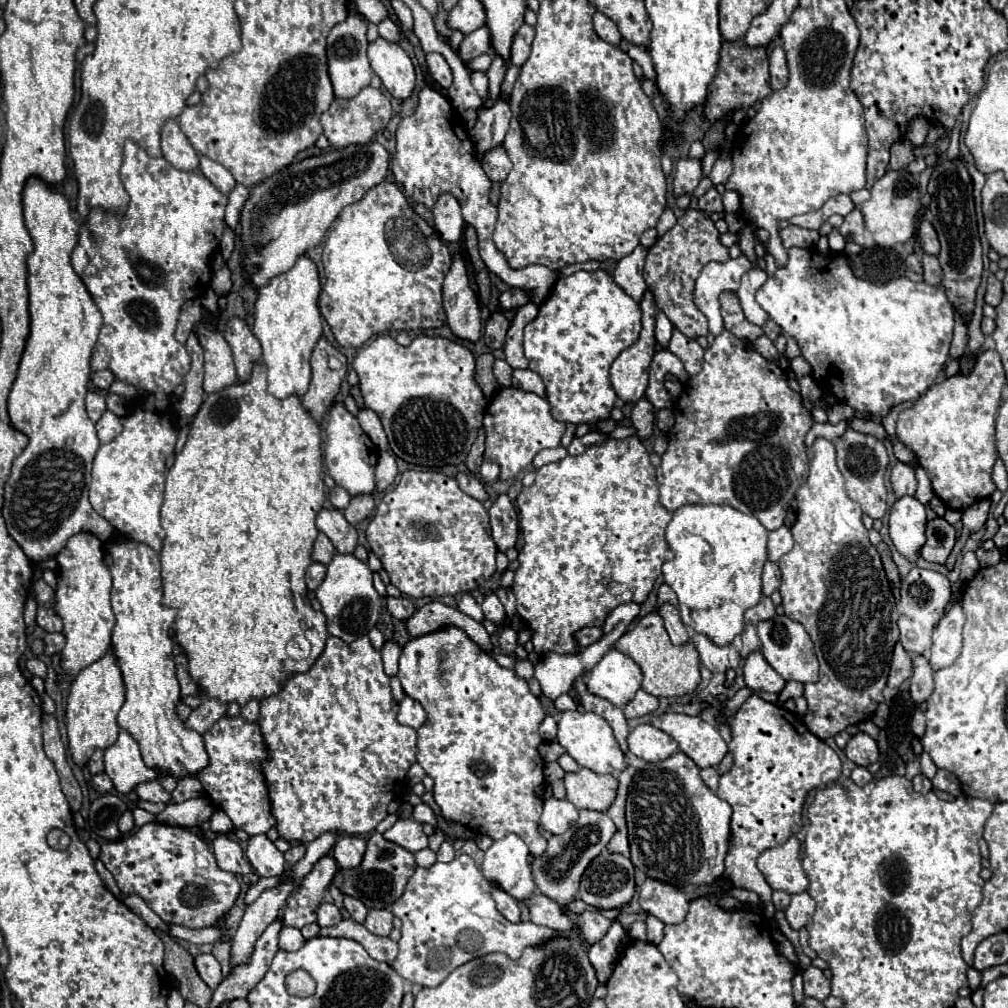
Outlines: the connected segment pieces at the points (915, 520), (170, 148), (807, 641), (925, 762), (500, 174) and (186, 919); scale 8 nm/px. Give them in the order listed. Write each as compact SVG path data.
M901 497L889 511L889 535L897 551L915 561L925 543L925 507L915 497Z
M169 119L161 131L161 149L163 157L177 169L195 171L199 167L197 153L185 133L181 131L177 119Z
M775 615L773 619L761 621L757 625L761 651L767 663L785 679L785 681L799 681L799 683L817 683L819 679L819 665L815 657L815 649L811 637L803 629L801 623L791 621L787 615Z
M921 753L919 759L921 759L921 771L923 771L923 775L925 775L927 779L933 779L935 773L937 773L937 765L933 763L933 759L929 759L927 753Z
M503 147L491 149L483 157L483 169L493 183L503 183L511 171L511 159L507 157Z
M147 823L117 841L103 843L99 859L111 871L123 895L139 895L171 925L191 929L217 925L239 895L237 877L219 869L211 847L183 827Z

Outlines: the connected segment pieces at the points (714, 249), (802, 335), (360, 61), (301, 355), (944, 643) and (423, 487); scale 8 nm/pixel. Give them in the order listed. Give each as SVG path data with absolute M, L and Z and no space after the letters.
M687 209L677 219L675 227L657 239L645 259L645 283L653 293L657 309L665 313L673 327L689 339L705 337L709 333L705 315L701 315L701 311L697 311L697 305L693 303L693 283L701 273L701 267L711 261L725 263L731 259L729 249L719 241L719 235L721 233L709 217L705 217L701 211Z
M791 247L787 253L789 259L785 267L779 267L757 291L757 303L785 335L797 341L801 355L813 369L811 377L821 385L827 384L839 403L845 403L859 413L885 417L895 405L919 399L935 383L949 359L949 345L955 327L953 309L941 287L933 287L925 281L913 283L907 277L883 285L859 279L853 275L843 253L823 255L815 249L799 247Z
M359 13L349 15L343 23L331 29L327 37L327 61L329 61L329 77L335 89L335 97L351 99L363 87L369 85L373 71L367 59L367 45L369 45L367 43L367 21Z
M299 257L297 263L277 277L273 277L265 287L253 287L257 293L255 301L255 323L253 333L263 347L263 363L267 367L269 393L277 399L289 395L303 397L311 381L309 355L315 343L323 337L321 313L319 313L319 293L321 279L319 269L311 257Z
M955 603L939 621L933 631L933 647L931 647L931 665L933 669L941 669L951 665L961 653L961 629L965 625L965 613L961 603Z
M405 471L399 483L385 491L377 505L375 517L365 531L369 549L379 557L387 571L391 585L403 591L407 597L443 597L483 587L495 573L495 541L489 529L489 515L483 503L463 493L453 477L437 471Z

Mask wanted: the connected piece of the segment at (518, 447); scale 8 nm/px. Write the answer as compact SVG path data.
M513 387L497 391L497 395L491 399L487 407L483 427L487 431L485 459L497 461L501 465L499 479L513 479L521 469L531 465L531 459L541 449L559 447L561 437L565 433L565 423L553 419L547 399Z

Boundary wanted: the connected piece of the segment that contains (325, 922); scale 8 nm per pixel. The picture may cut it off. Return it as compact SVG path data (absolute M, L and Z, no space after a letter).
M323 903L317 909L317 925L319 927L329 927L341 921L341 911L333 903Z

